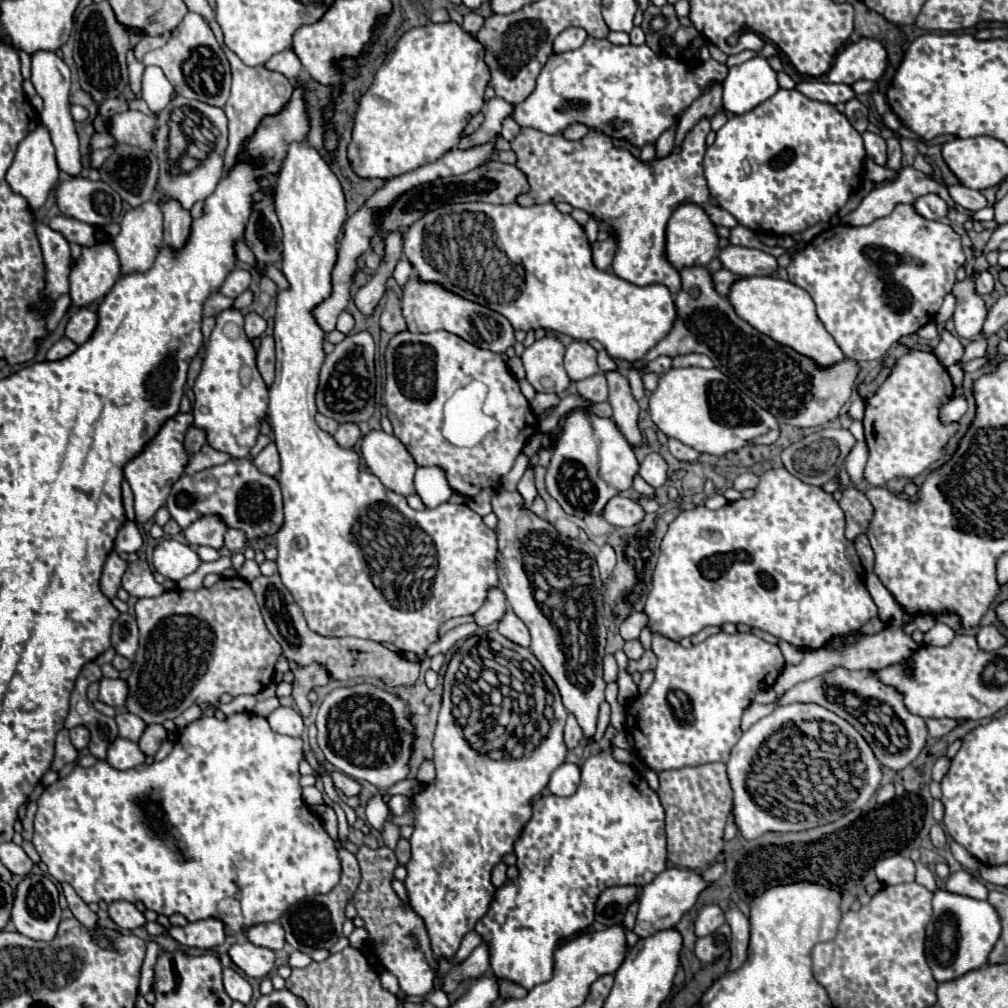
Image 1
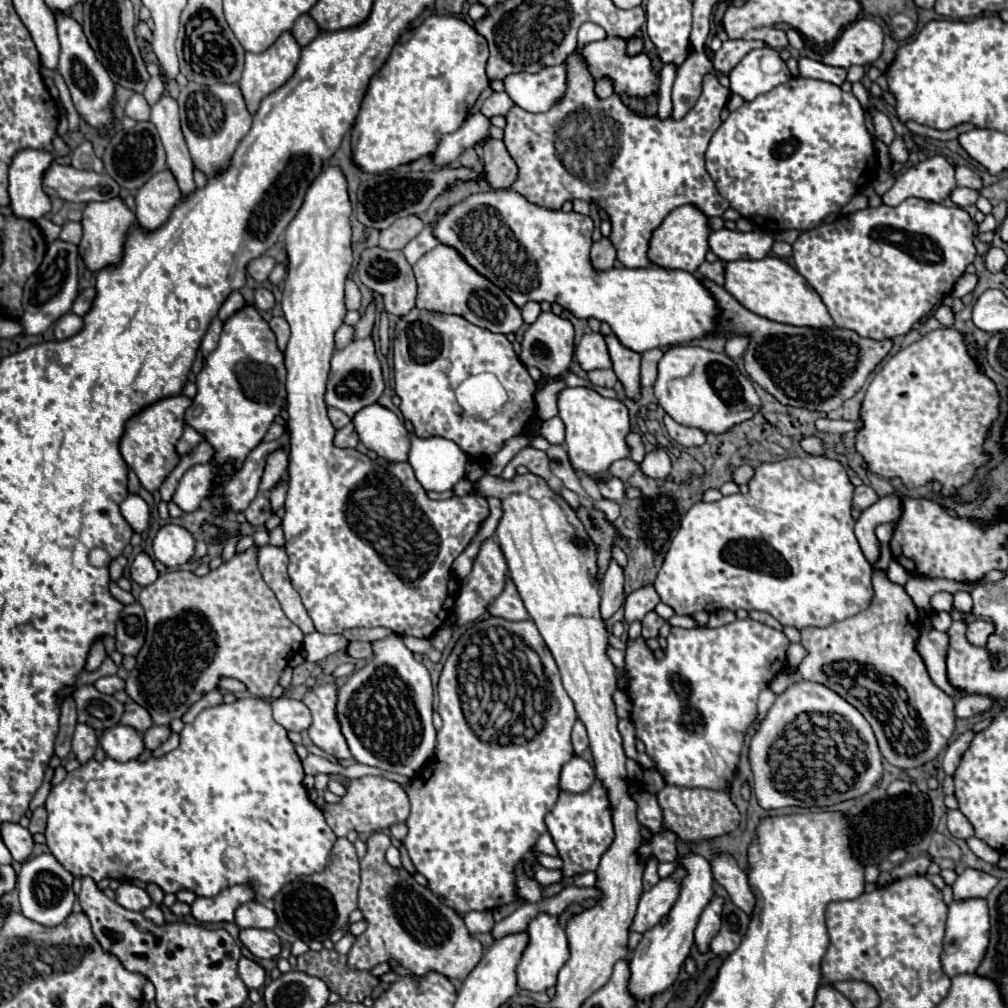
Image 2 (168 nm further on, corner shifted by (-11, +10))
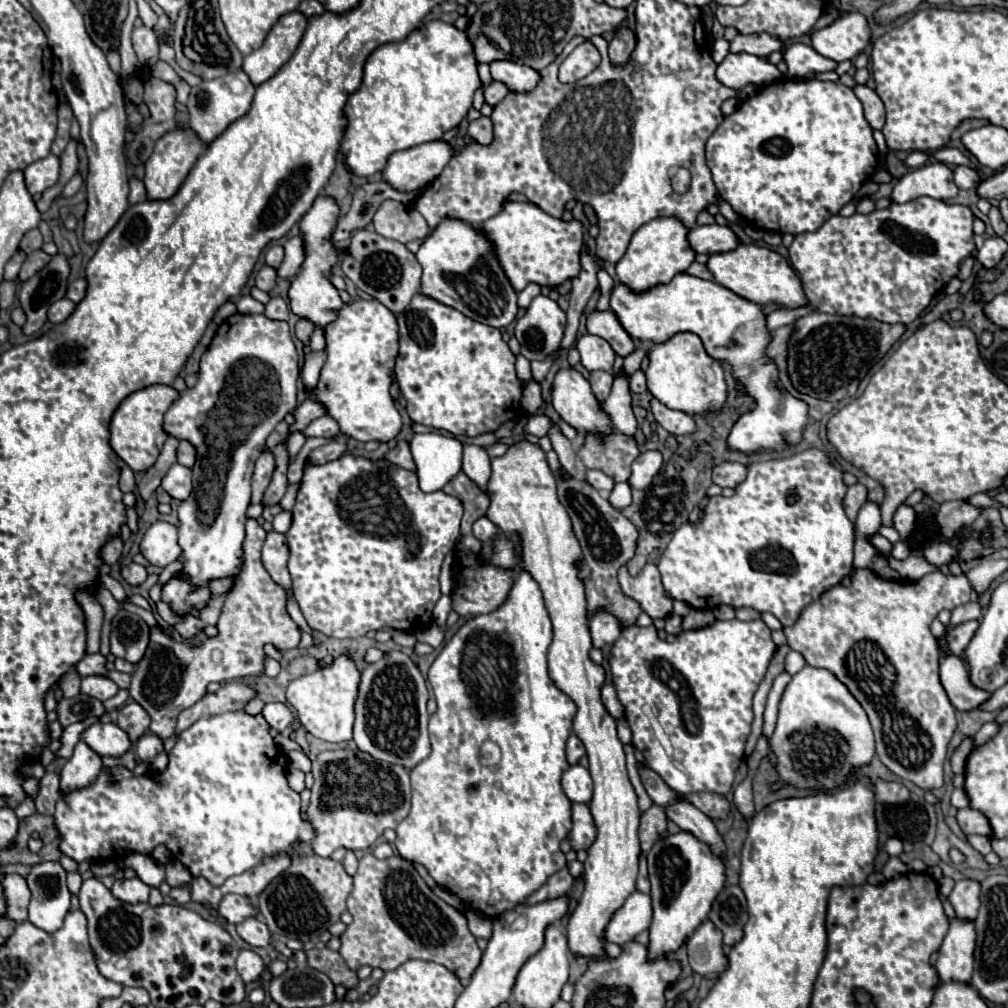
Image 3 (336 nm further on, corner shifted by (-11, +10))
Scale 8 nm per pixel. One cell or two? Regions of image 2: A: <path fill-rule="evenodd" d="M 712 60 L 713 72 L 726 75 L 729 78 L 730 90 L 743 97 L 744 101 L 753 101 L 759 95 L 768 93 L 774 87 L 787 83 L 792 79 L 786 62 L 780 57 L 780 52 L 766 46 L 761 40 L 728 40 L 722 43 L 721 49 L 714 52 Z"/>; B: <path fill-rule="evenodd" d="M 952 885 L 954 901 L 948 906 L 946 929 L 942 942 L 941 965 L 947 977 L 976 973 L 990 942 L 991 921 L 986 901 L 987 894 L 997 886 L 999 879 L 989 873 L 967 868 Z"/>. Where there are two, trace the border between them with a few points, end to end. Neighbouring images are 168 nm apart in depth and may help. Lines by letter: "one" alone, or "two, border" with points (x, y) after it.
A: two, border (765, 46), (753, 48), (728, 73), (728, 76)
B: two, border (985, 898), (976, 896), (954, 900)

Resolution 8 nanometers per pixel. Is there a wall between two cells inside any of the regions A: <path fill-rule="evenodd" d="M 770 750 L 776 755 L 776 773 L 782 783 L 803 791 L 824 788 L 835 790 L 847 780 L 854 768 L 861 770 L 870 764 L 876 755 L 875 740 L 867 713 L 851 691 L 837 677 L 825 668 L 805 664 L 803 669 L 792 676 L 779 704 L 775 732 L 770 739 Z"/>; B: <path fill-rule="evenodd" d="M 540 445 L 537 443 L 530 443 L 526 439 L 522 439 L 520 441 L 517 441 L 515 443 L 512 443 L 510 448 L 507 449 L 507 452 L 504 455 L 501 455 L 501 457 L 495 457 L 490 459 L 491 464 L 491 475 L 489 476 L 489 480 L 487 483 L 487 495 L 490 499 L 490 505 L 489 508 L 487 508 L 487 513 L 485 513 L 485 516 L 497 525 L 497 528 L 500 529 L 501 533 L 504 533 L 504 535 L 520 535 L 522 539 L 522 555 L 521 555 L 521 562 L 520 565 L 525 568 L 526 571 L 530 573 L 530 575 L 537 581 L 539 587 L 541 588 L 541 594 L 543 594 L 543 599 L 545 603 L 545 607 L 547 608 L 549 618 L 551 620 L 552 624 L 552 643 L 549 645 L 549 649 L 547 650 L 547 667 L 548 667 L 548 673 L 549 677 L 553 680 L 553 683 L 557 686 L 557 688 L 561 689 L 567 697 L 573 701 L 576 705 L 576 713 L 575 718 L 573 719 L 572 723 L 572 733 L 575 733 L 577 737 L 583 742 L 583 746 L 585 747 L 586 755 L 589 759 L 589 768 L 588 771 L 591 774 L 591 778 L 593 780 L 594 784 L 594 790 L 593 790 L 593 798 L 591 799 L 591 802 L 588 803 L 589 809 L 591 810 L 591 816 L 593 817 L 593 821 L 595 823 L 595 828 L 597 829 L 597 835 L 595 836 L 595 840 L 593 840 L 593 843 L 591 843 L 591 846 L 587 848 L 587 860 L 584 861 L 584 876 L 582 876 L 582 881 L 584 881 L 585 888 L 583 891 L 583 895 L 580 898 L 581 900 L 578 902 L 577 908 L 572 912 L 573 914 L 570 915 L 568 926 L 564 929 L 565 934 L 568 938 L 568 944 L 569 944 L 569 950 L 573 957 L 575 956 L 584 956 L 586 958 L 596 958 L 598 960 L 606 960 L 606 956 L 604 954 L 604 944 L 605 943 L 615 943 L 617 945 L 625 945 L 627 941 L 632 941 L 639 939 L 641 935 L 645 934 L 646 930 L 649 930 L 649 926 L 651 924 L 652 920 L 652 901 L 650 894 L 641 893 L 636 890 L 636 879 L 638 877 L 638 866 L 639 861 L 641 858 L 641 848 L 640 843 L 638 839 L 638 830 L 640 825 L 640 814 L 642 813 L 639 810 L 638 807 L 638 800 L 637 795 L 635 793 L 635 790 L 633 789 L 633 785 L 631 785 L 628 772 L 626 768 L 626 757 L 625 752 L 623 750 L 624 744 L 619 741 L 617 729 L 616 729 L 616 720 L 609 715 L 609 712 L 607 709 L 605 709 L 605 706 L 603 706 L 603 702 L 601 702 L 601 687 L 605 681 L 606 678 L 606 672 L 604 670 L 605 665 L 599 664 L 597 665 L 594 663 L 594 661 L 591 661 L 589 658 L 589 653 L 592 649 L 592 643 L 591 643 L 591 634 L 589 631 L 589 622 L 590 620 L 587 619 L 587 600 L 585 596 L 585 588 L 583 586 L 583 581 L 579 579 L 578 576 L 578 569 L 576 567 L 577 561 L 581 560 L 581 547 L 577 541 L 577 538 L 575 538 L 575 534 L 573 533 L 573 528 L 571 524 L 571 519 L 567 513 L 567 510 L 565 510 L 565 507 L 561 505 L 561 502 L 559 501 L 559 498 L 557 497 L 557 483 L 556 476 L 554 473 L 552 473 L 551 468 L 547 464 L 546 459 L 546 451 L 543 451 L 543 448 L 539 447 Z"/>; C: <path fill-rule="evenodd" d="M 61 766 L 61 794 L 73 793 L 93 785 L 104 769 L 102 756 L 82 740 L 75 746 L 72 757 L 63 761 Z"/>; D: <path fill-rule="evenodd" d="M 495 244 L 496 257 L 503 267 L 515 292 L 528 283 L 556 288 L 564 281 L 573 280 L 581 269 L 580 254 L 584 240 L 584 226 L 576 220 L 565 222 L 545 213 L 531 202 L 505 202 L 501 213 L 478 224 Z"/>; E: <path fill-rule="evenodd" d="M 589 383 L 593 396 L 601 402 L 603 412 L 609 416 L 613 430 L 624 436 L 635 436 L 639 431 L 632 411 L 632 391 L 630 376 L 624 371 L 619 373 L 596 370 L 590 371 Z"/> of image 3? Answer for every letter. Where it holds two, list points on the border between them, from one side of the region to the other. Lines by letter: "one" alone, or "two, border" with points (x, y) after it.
A: one
B: two, border (635, 889), (610, 916), (602, 931), (604, 943)
C: one
D: one
E: two, border (614, 375), (610, 390), (601, 403)

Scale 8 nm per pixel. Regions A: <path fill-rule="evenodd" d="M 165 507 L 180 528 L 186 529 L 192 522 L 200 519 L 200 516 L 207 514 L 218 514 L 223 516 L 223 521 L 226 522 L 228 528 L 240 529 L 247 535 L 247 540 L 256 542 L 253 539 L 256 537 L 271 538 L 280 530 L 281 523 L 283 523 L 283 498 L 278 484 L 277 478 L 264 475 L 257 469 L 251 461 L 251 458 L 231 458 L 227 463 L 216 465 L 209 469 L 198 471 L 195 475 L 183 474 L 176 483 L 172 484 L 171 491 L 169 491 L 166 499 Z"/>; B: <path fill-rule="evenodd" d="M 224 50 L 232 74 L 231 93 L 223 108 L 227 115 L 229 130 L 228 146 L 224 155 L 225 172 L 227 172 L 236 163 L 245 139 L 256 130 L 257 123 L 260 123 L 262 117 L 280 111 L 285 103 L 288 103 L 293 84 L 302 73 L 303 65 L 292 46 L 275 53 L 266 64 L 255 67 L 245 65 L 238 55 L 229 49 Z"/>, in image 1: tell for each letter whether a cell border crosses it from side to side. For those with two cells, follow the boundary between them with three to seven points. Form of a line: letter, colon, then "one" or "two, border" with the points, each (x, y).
A: one
B: two, border (265, 64), (268, 68), (278, 70), (284, 74), (293, 83)

